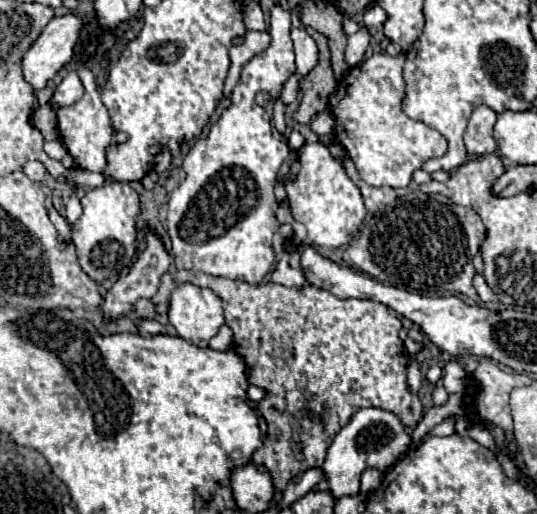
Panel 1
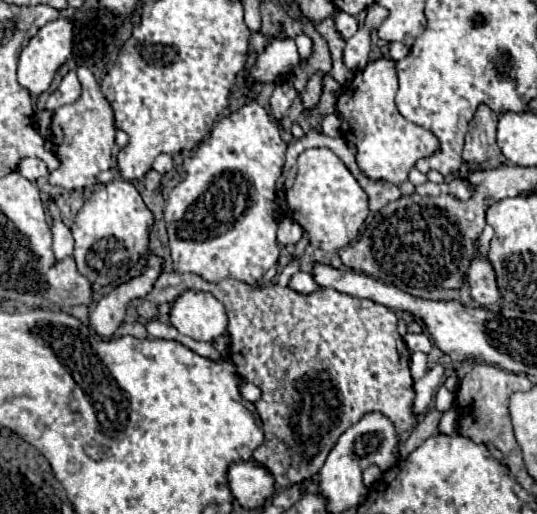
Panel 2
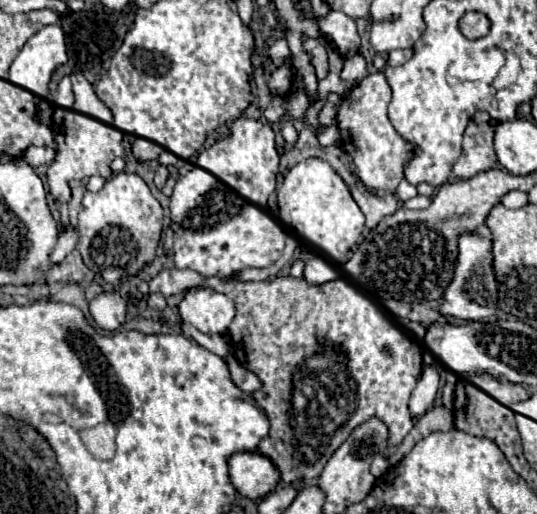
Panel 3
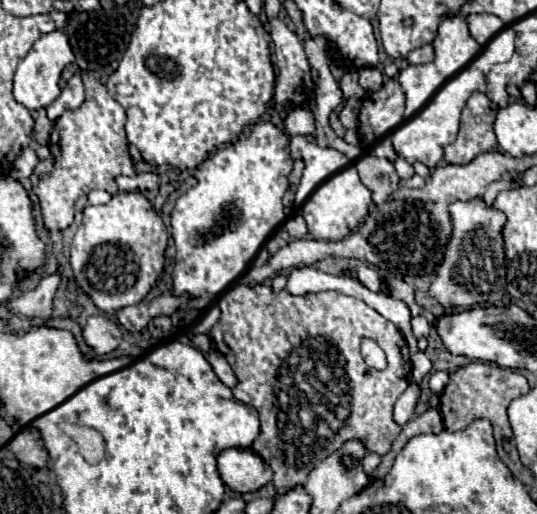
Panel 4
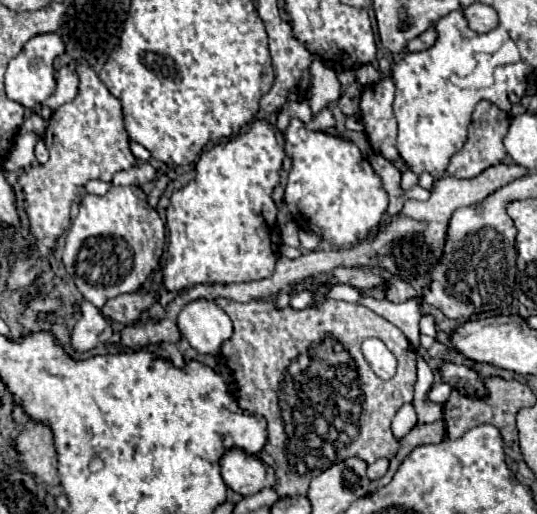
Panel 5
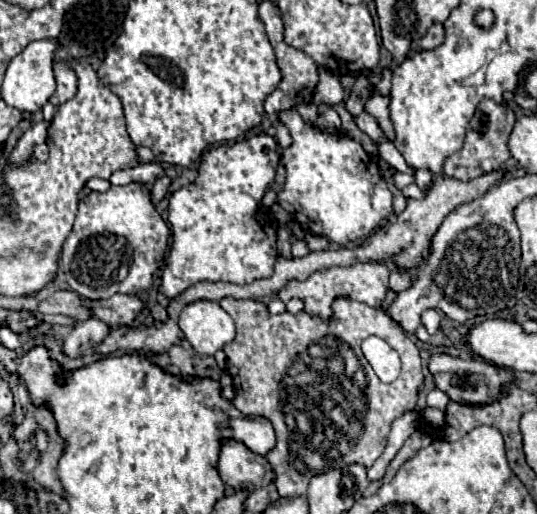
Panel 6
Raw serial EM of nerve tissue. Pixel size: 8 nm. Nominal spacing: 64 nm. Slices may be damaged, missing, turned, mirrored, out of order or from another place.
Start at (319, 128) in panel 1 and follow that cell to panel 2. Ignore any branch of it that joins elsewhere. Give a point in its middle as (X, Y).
(331, 124)

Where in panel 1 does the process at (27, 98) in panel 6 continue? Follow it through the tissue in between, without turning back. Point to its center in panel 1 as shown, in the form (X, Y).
(55, 48)

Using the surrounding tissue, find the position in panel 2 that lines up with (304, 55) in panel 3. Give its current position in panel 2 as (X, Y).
(309, 47)

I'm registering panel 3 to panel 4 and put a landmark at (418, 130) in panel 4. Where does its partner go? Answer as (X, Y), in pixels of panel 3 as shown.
(421, 152)

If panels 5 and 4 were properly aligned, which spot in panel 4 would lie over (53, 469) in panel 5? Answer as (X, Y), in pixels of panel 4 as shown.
(48, 462)

